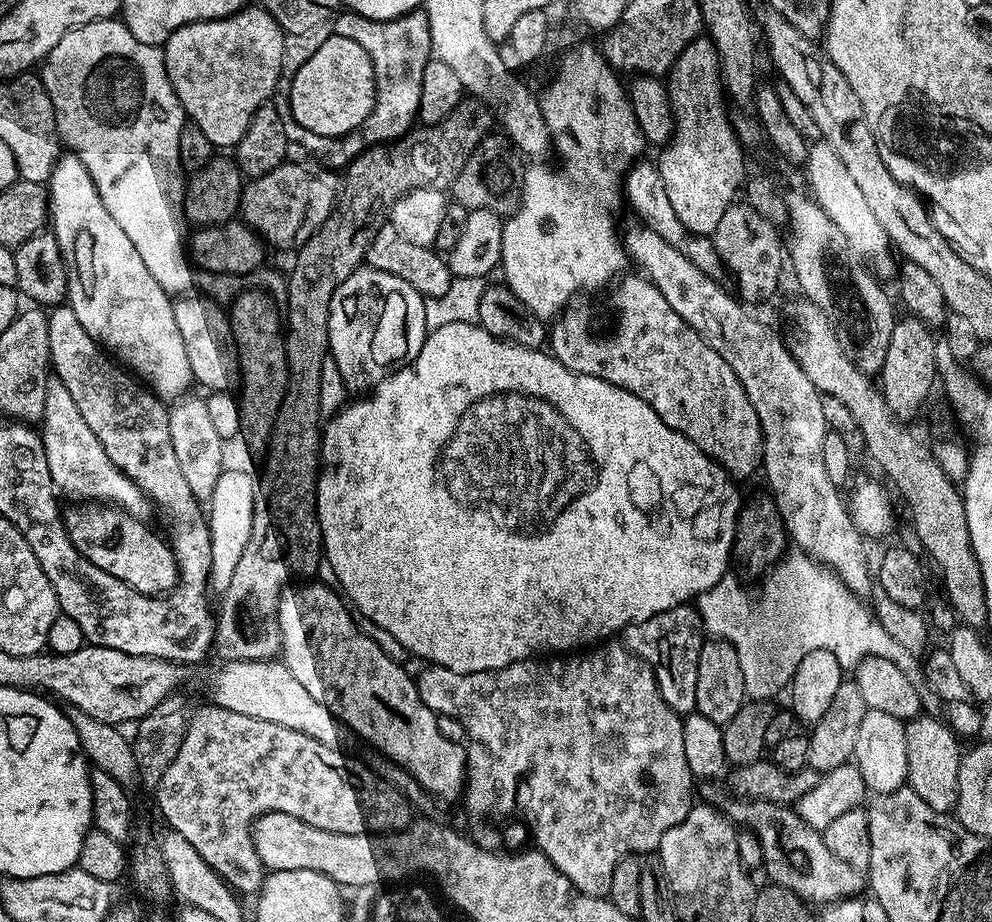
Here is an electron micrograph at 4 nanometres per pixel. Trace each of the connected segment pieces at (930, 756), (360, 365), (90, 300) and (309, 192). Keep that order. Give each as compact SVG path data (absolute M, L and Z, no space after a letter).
M919 714L906 724L907 785L934 812L946 814L955 807L962 774L962 750L958 738L943 719Z
M367 266L357 268L346 282L336 287L328 311L328 351L337 364L338 373L344 379L344 387L349 393L371 390L382 383L387 376L410 364L424 345L429 334L426 324L425 297L421 296L410 282L402 282L394 274L374 270Z
M61 155L46 191L50 231L56 236L67 276L67 307L74 310L78 322L82 322L82 330L86 330L101 349L111 353L161 400L179 400L189 391L188 386L193 385L194 379L169 293L154 282L154 274L146 270L146 262L142 262L138 250L134 250L134 242L130 242L118 222L110 218L110 210L102 206L94 178L90 178L77 156Z
M285 162L243 185L239 215L265 245L295 249L307 242L332 212L338 195L337 177L335 180L328 170L321 171L321 176L311 176L300 167L299 163Z

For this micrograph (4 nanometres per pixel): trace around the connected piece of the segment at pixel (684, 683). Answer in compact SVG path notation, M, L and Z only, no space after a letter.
M684 606L674 608L671 612L663 612L644 620L641 624L629 624L622 633L623 643L650 665L661 698L677 714L696 712L696 675L702 647L702 625L699 615L688 610Z

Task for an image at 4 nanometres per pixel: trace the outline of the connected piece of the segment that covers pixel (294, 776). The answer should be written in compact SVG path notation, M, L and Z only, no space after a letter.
M211 702L205 703L205 705L205 708L200 708L197 712L193 711L189 715L188 729L184 731L184 741L178 750L178 754L170 762L170 766L164 772L159 773L157 780L160 781L156 784L156 804L160 807L161 814L164 815L163 823L167 827L178 830L178 834L182 834L182 838L186 838L186 842L190 842L190 846L194 846L194 850L198 850L198 854L202 854L205 862L228 883L229 888L237 893L251 892L251 894L256 894L263 885L266 869L254 850L250 839L250 829L252 823L258 817L264 816L268 812L288 814L310 826L318 826L318 830L330 830L334 834L358 834L359 836L365 834L392 834L397 830L409 827L408 804L404 801L403 794L398 789L387 788L382 781L375 780L366 769L356 769L343 756L345 754L343 751L330 746L322 746L322 742L314 742L314 738L310 738L298 730L286 730L286 726L278 726L274 722L262 722L258 718L246 718L246 714L234 714L234 710L219 708L218 705Z

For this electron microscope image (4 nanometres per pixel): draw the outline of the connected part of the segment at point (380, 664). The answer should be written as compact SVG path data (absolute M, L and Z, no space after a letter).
M316 582L301 583L304 584L301 588L295 588L295 586L285 588L284 591L280 593L280 597L276 603L276 626L280 629L280 646L282 649L283 664L288 667L290 674L294 674L294 678L298 678L298 682L302 682L302 687L305 688L313 698L318 698L318 702L322 702L322 706L326 706L334 713L337 720L339 720L345 728L351 730L355 735L357 732L366 743L373 744L376 748L381 748L398 767L405 768L430 795L437 796L440 800L456 800L458 798L460 800L466 788L465 749L461 747L461 745L459 748L458 745L451 744L451 742L444 737L444 732L440 729L441 721L438 719L436 713L431 712L422 702L420 691L416 689L416 680L413 679L413 677L408 677L366 633L360 632L359 626L352 621L353 613L350 611L349 605L342 599L341 593L336 590L331 592L324 584L312 583Z

